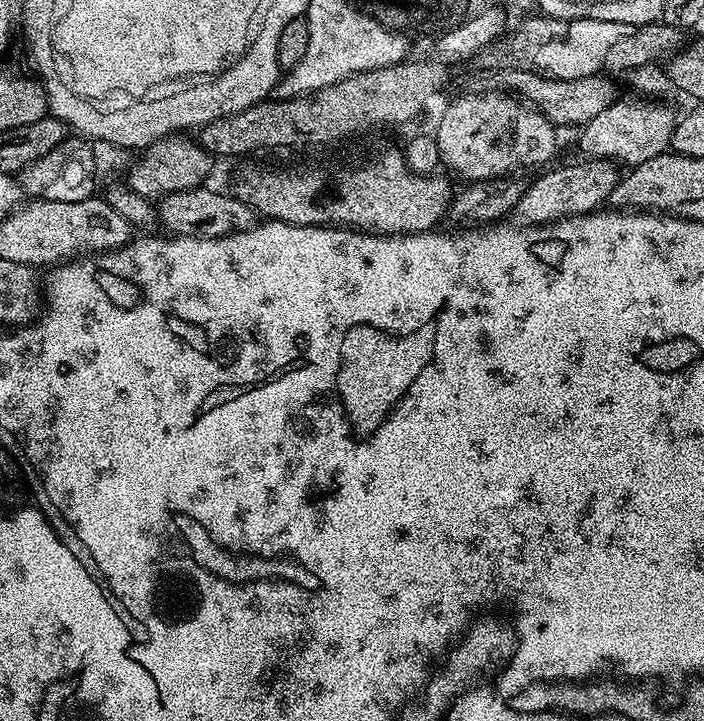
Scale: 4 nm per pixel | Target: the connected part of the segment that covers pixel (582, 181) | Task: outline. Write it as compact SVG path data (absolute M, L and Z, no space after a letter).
M589 159L584 163L588 164L568 164L565 168L549 167L544 170L549 172L541 171L541 176L525 187L522 198L516 204L515 215L525 224L555 224L557 220L597 211L620 181L621 173L610 160Z

